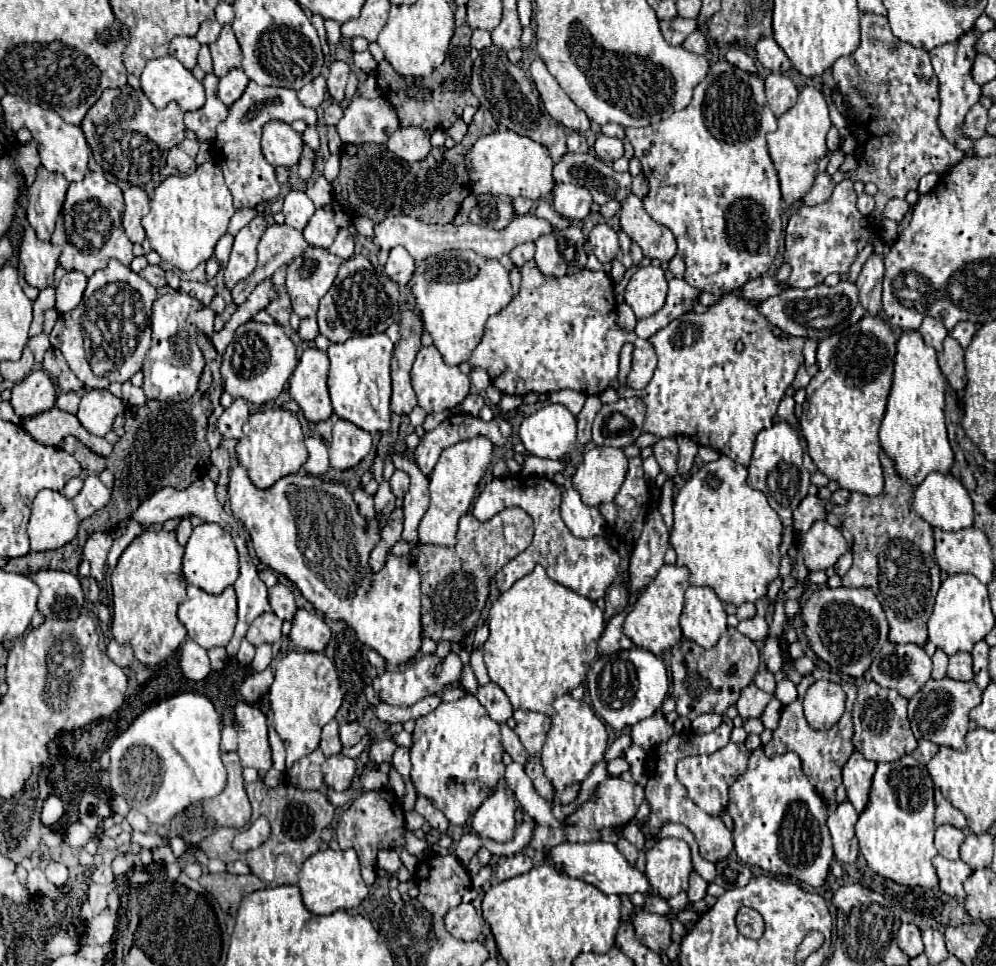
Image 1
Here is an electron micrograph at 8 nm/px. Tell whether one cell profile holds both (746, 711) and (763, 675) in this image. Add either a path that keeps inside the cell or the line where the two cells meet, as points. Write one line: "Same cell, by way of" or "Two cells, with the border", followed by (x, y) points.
Two cells, with the border (753, 683), (756, 684), (756, 686), (758, 686), (760, 690), (764, 690), (764, 692), (769, 692), (772, 695)

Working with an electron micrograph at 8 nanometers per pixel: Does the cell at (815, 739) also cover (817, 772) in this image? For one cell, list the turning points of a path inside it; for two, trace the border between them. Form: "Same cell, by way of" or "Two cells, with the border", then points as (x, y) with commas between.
Same cell, by way of (810, 756)

